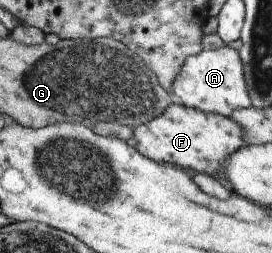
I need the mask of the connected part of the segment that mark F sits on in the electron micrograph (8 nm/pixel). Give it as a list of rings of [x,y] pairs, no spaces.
[[[176,100],[161,115],[147,123],[136,125],[131,130],[132,139],[136,143],[134,149],[143,157],[156,163],[165,162],[182,170],[204,173],[219,181],[224,161],[236,149],[245,145],[242,143],[242,129],[238,129],[238,123],[234,123],[232,119],[184,107]]]

